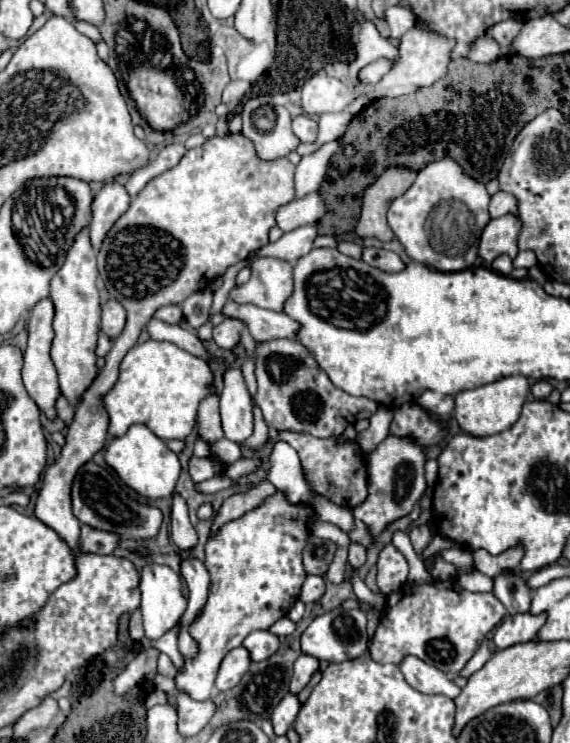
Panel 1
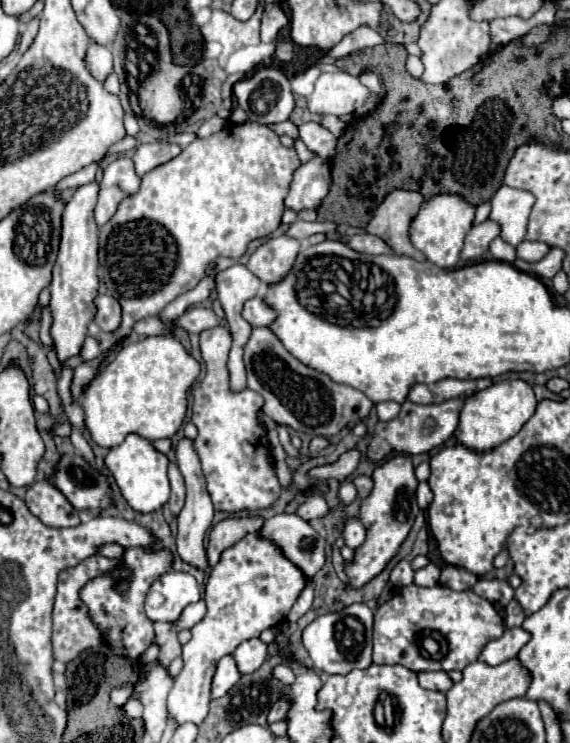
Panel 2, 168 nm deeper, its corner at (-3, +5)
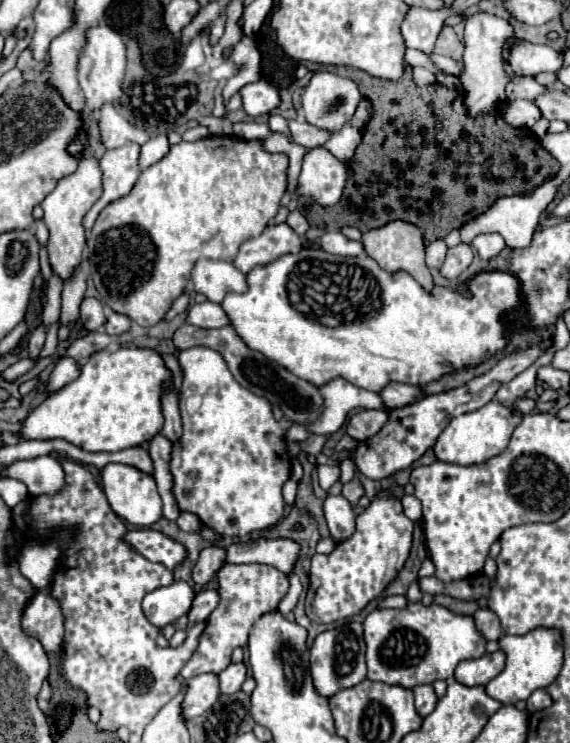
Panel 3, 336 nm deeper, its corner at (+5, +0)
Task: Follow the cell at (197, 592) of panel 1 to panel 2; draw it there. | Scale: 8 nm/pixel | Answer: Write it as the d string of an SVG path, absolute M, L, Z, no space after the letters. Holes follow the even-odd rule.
M182 439L176 447L176 457L178 457L178 467L180 467L180 473L184 475L186 479L186 505L184 509L180 511L178 515L178 535L176 535L176 545L178 545L178 557L192 565L194 569L200 569L200 571L208 571L210 565L208 565L208 557L206 557L206 549L204 549L204 535L212 523L212 515L214 515L214 505L212 505L212 499L208 495L208 489L206 489L206 481L204 481L204 473L200 469L200 461L192 449L192 441L190 439Z

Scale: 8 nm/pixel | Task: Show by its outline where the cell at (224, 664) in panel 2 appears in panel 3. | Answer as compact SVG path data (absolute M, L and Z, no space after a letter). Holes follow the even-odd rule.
M200 674L184 682L186 684L186 692L182 700L182 720L184 722L212 708L212 704L220 696L220 692L216 690L216 682L218 682L216 674Z

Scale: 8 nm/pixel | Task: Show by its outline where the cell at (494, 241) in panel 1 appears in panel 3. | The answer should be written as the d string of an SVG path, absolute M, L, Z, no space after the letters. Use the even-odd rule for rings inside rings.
M462 242L462 244L458 244L458 246L454 246L454 248L448 250L446 260L444 260L442 268L440 268L440 274L444 278L448 278L448 280L458 278L460 274L464 274L468 270L468 266L472 264L472 258L474 258L472 248Z

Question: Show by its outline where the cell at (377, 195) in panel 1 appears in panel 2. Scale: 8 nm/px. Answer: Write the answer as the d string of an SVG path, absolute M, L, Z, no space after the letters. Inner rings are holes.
M394 189L390 191L384 201L376 207L374 217L370 219L366 231L370 235L376 235L384 239L396 255L408 255L416 259L424 259L424 255L414 249L414 245L408 239L408 225L410 219L416 215L416 209L422 201L420 191L406 191L406 189Z

